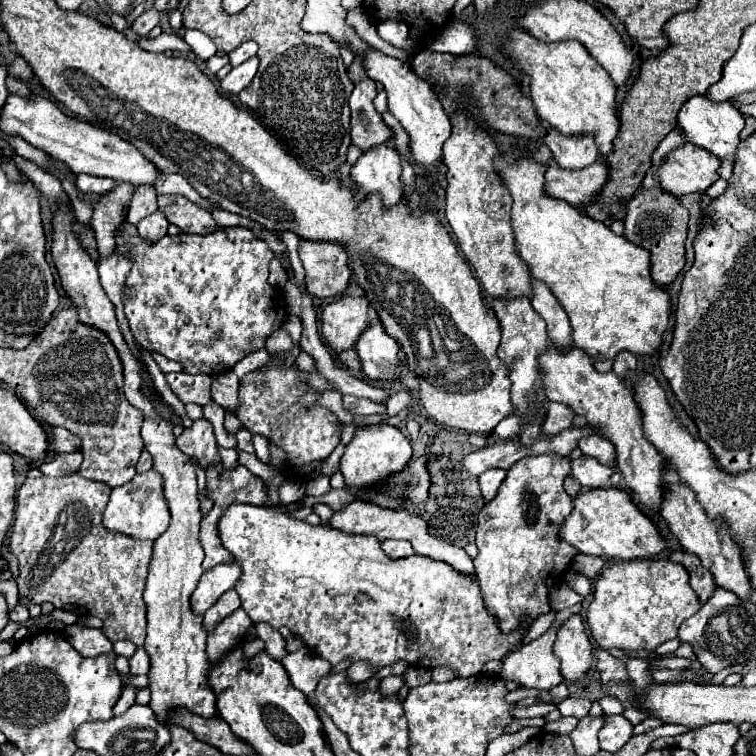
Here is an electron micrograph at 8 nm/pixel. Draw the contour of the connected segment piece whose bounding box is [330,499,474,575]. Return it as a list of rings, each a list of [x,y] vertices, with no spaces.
[[[356,499],[350,505],[334,511],[334,515],[330,519],[330,525],[334,529],[340,529],[340,531],[348,533],[348,535],[374,535],[378,541],[386,541],[386,539],[408,539],[418,555],[426,555],[430,559],[444,561],[444,563],[452,565],[456,571],[460,571],[460,573],[468,573],[468,575],[474,573],[474,563],[466,555],[466,551],[462,547],[444,543],[444,541],[428,535],[426,525],[424,525],[424,519],[420,519],[416,515],[410,515],[404,509],[384,509],[384,507],[378,507],[374,503],[366,503],[366,501],[358,501]]]

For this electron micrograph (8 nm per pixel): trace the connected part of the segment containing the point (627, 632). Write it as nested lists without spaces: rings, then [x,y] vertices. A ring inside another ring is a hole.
[[[640,559],[640,561],[624,561],[614,563],[600,571],[594,583],[594,599],[588,607],[588,625],[592,629],[592,637],[602,649],[634,649],[634,651],[656,651],[668,639],[678,637],[678,627],[686,617],[692,617],[700,609],[698,595],[692,591],[688,583],[688,571],[672,563],[668,559]]]

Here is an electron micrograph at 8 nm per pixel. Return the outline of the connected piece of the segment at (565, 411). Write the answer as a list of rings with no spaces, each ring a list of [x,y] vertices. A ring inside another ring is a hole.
[[[550,403],[542,435],[552,439],[554,435],[558,435],[558,431],[570,429],[572,421],[574,421],[574,411],[570,411],[570,407],[566,407],[562,403]]]

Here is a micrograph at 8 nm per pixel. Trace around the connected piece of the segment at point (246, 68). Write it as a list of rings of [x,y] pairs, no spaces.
[[[252,57],[252,59],[248,59],[246,63],[234,67],[234,69],[220,81],[220,87],[222,87],[226,93],[238,95],[244,87],[250,85],[250,81],[254,79],[256,71],[258,71],[258,57]]]

